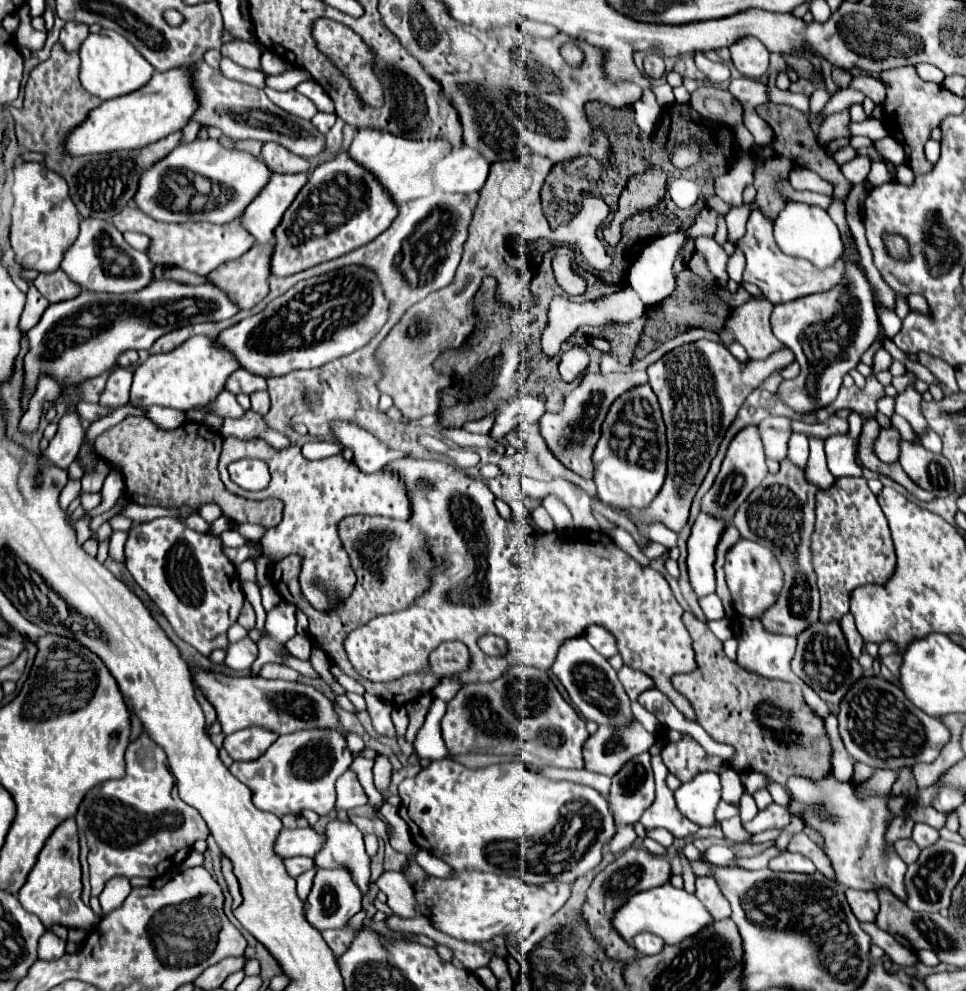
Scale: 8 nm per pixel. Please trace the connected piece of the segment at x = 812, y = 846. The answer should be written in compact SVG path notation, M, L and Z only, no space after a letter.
M799 832L793 836L793 840L787 844L786 851L799 852L799 854L805 854L809 860L813 860L813 864L817 866L817 870L821 874L825 874L827 878L833 878L833 868L831 868L831 862L827 860L827 856L819 850L819 846L805 834L805 832Z

